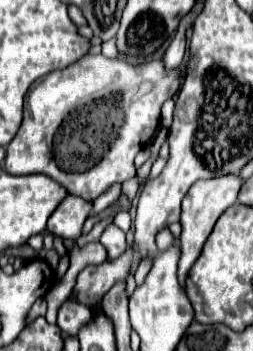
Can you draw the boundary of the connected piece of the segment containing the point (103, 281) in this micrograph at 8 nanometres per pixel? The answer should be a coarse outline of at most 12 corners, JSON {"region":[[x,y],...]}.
{"region":[[132,249],[116,261],[86,265],[70,299],[94,309],[118,279],[126,279]]}

